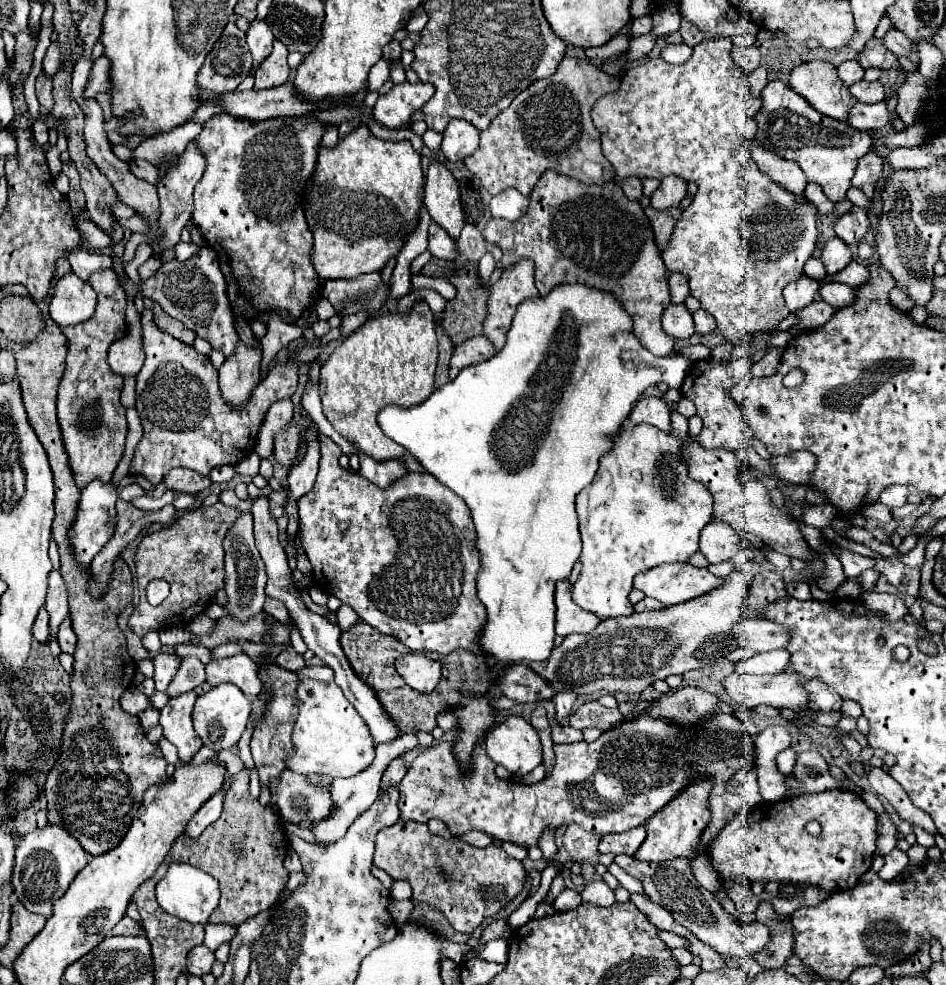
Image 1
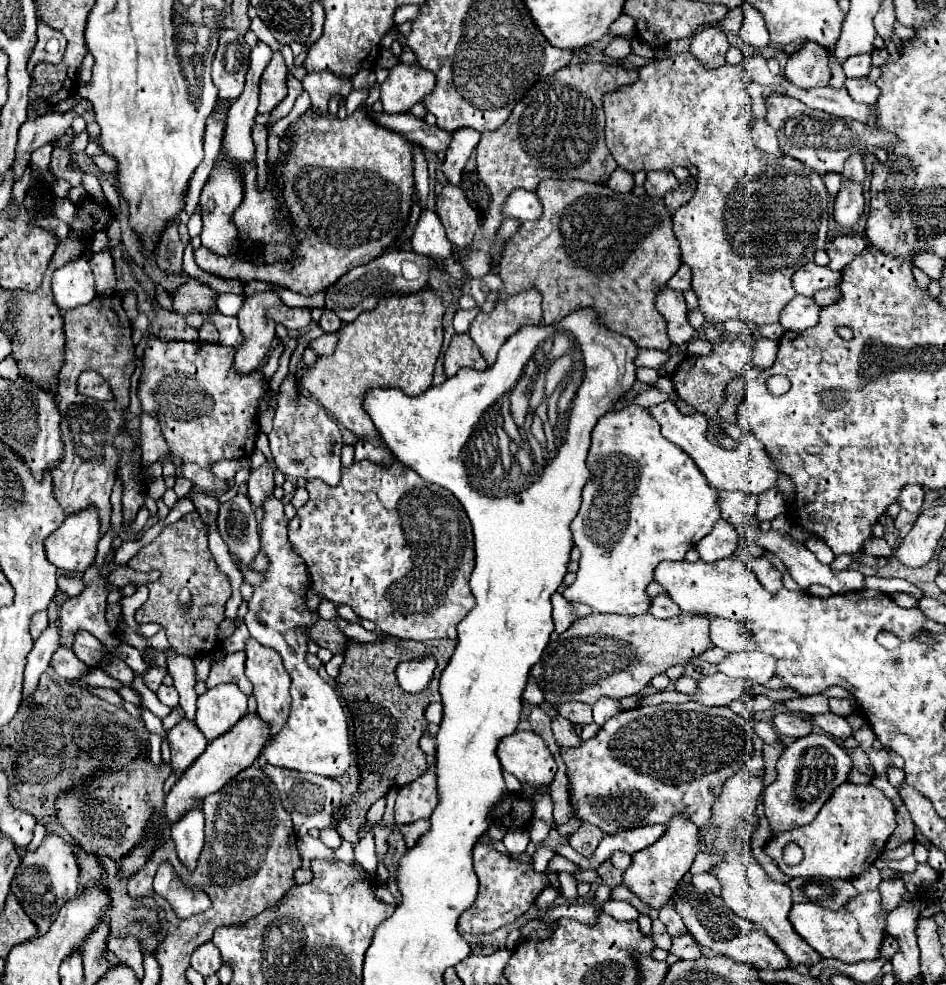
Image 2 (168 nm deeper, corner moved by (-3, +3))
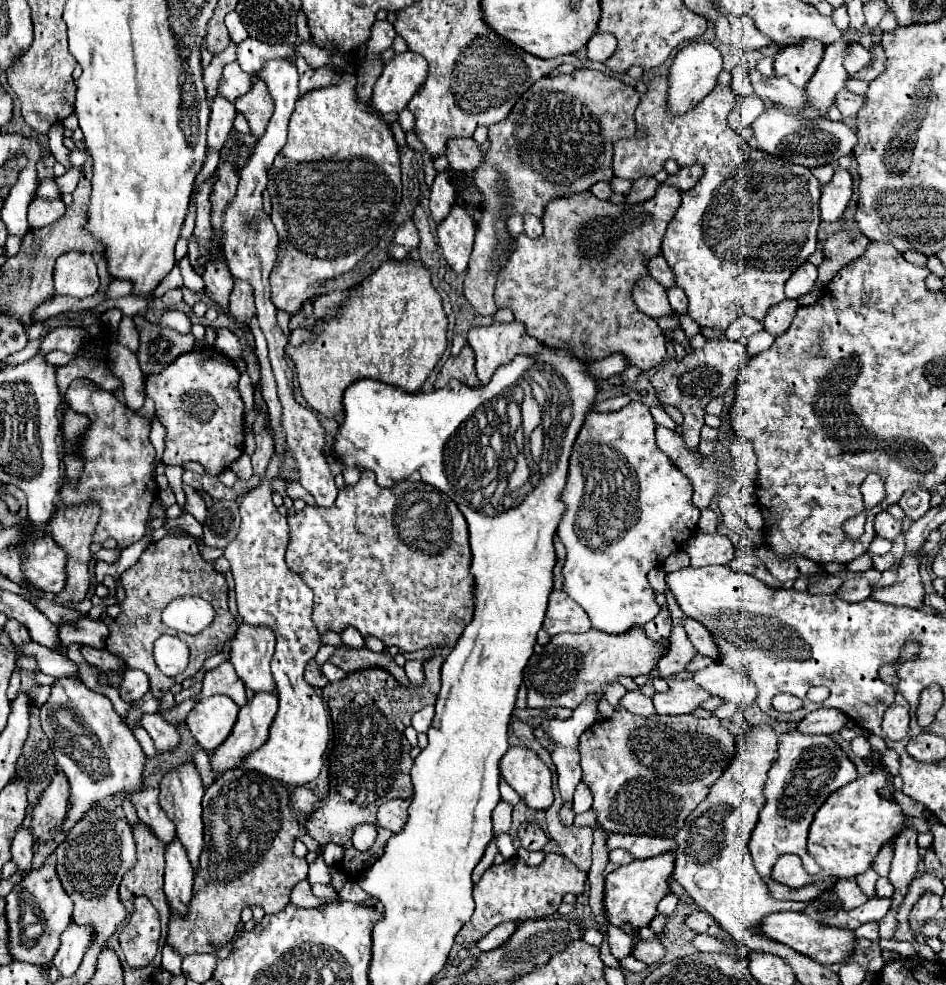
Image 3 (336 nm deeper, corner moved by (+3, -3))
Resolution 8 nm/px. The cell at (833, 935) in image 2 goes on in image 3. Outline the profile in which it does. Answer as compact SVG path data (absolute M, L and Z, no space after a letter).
M780 911L780 913L772 913L772 915L764 917L760 921L760 933L772 941L778 941L782 945L792 947L794 951L798 951L798 953L802 953L802 955L806 955L822 965L830 965L830 963L838 963L838 961L848 959L854 945L856 945L856 937L850 929L818 925L808 915L790 913L790 911Z

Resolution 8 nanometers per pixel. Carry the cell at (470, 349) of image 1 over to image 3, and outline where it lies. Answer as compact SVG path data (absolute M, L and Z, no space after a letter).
M466 345L458 357L450 357L444 363L444 367L436 379L436 389L446 387L448 381L452 381L452 379L458 379L460 383L464 383L468 387L480 387L480 381L474 371L474 351L470 345Z

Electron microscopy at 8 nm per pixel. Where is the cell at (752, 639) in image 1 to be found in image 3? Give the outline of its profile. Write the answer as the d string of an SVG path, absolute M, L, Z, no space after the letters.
M686 617L686 619L682 619L682 627L684 627L690 643L694 645L694 649L696 649L698 653L708 655L708 657L712 657L714 661L718 661L718 651L716 651L714 639L712 639L710 631L708 631L702 623Z

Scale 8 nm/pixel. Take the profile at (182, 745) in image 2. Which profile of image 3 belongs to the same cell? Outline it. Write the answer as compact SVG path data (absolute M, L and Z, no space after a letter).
M186 763L178 769L170 769L166 771L164 779L162 779L162 785L160 785L160 807L164 809L164 813L168 815L168 819L176 825L176 831L178 831L178 839L182 841L184 849L186 849L186 855L192 863L192 869L194 869L194 875L198 873L198 857L204 849L204 835L202 835L202 807L200 807L200 801L202 801L202 795L204 795L204 785L202 785L202 779L194 767L194 763Z

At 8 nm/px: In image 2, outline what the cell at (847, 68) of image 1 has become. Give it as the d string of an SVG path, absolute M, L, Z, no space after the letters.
M870 53L866 55L854 55L844 61L844 73L848 79L860 79L870 73Z

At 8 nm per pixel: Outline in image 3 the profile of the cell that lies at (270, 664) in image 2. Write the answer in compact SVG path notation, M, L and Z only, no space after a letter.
M240 623L238 633L230 647L230 661L244 681L254 693L258 691L274 691L274 677L270 671L270 661L274 655L274 633L268 627L252 627L248 623Z

